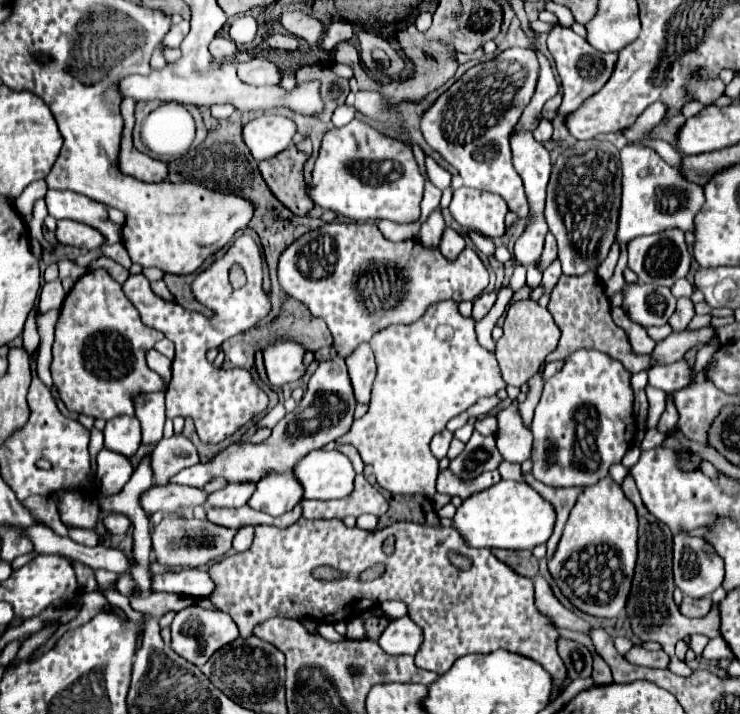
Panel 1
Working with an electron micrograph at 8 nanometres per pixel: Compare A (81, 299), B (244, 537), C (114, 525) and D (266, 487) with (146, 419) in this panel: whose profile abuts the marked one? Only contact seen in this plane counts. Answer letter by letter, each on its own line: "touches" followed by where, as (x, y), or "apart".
A: touches (143, 392)
B: apart
C: apart
D: apart

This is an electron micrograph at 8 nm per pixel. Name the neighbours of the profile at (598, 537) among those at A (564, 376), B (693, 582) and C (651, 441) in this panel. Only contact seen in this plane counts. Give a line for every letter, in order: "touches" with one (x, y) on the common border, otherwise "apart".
A: touches (598, 481)
B: apart
C: apart

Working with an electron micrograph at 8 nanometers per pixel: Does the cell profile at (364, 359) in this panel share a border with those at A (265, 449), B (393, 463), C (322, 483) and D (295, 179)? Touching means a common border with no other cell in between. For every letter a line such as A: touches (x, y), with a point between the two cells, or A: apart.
A: touches (350, 381)
B: touches (376, 370)
C: apart
D: apart

